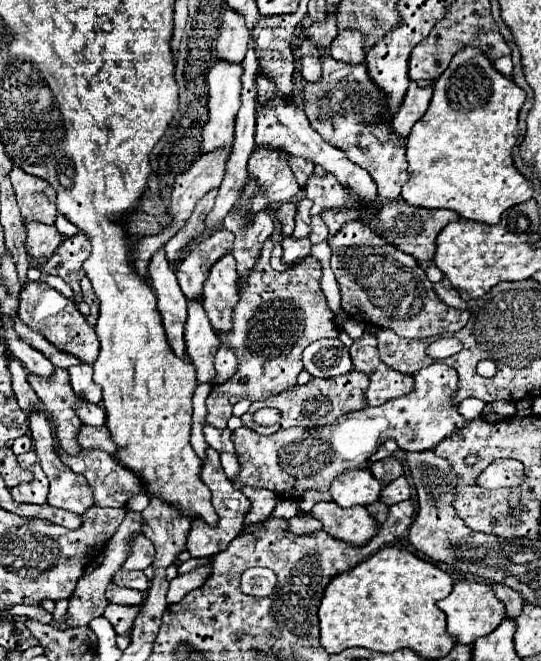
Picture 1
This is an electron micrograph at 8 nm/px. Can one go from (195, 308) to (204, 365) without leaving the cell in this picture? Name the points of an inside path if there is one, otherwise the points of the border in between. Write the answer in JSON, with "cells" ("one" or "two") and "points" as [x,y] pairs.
{"cells":"one","points":[[193,353]]}

